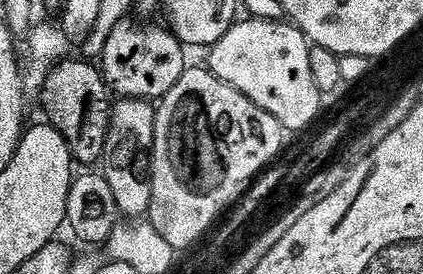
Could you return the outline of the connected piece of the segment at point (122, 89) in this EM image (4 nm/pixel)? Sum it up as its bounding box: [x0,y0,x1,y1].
[99,19,187,102]

